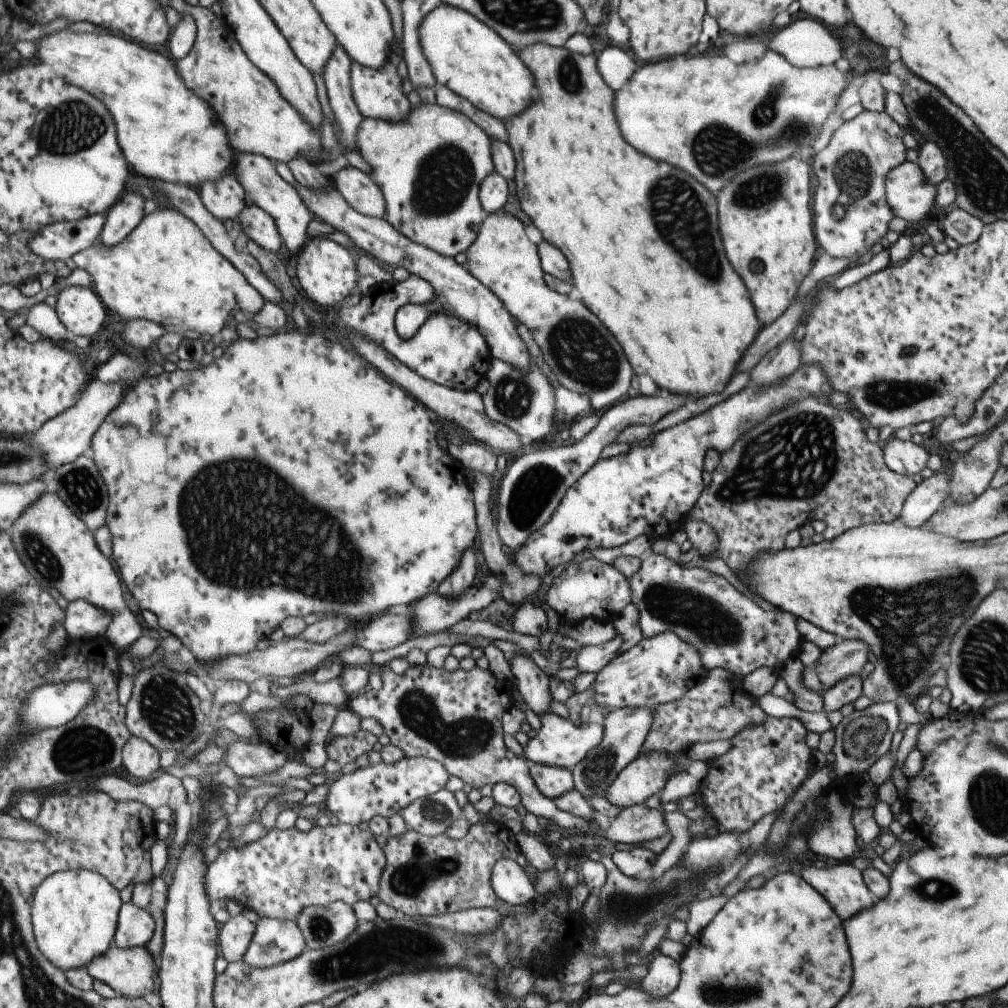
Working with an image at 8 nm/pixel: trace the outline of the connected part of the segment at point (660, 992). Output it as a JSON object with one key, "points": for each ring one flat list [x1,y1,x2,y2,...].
{"points":[[657,954,647,964,645,976,638,980,639,990,653,998,663,998,675,990,679,977,678,962,670,957]]}

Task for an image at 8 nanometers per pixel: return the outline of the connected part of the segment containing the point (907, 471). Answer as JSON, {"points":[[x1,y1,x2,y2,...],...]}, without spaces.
{"points":[[897,438,888,439,882,444,883,462,888,470,898,475,915,476,925,468,929,453,913,443]]}

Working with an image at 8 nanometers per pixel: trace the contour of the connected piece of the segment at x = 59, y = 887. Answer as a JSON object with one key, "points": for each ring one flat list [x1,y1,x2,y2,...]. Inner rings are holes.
{"points":[[79,868,47,876,37,886,31,902,31,930,37,950,62,973,83,969,109,948,121,905,118,890,97,872]]}

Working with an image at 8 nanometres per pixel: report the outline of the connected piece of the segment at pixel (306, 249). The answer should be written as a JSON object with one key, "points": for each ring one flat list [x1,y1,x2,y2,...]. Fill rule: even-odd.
{"points":[[310,237,303,244,303,248,297,252,295,265,297,284,308,301,315,302,317,306,323,306,323,308,333,308,356,286,358,273,354,261,354,255,351,255,343,246,328,238]]}

